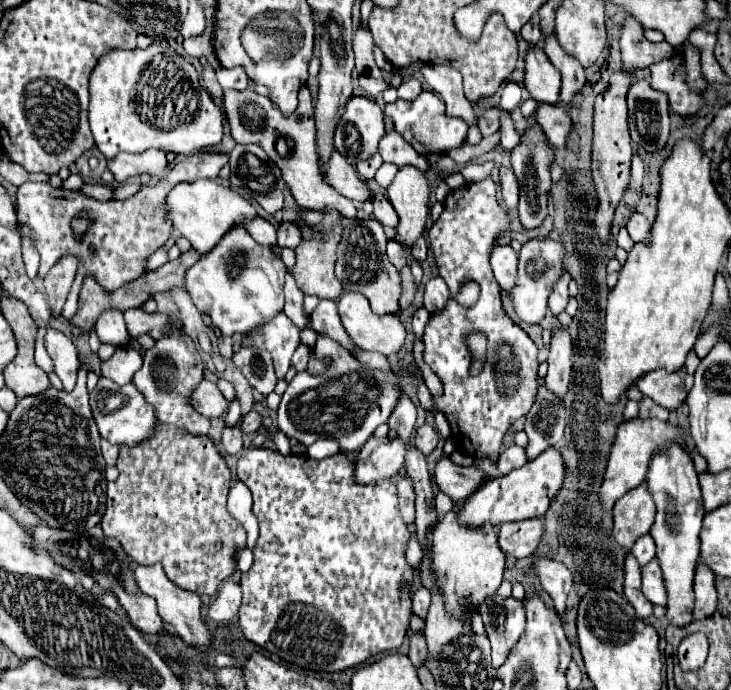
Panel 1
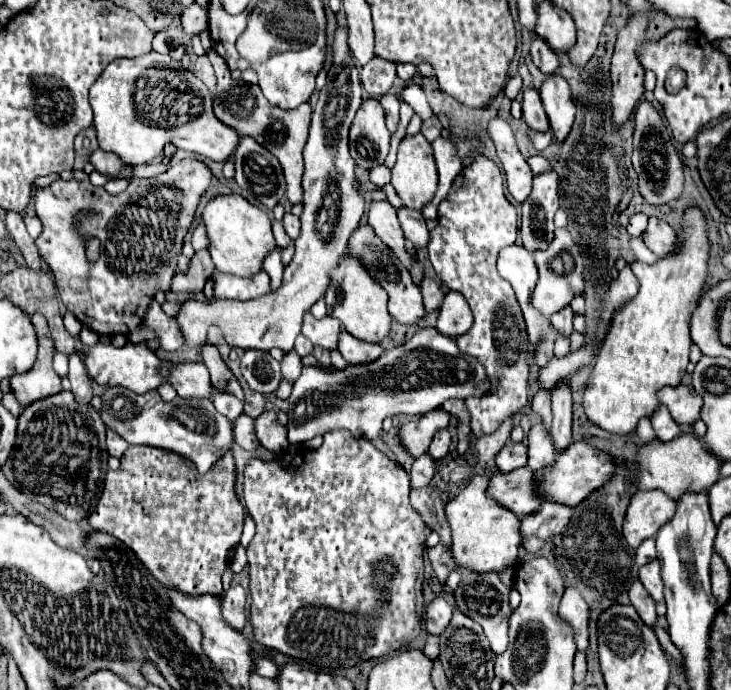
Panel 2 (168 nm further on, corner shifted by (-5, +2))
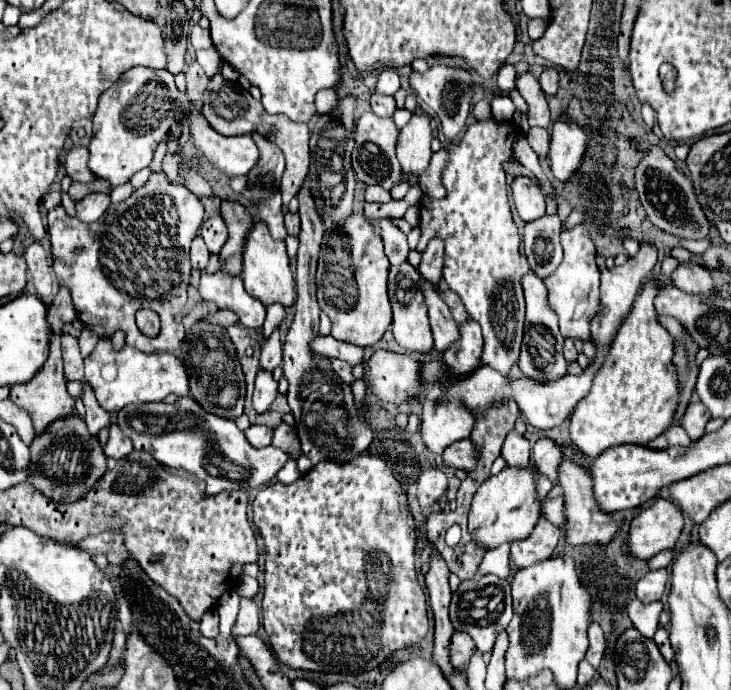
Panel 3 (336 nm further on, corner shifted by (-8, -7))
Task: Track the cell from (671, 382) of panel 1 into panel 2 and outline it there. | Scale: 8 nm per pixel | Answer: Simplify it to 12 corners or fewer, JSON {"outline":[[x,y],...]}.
{"outline":[[664,387],[658,399],[678,425],[694,425],[702,397],[692,387]]}

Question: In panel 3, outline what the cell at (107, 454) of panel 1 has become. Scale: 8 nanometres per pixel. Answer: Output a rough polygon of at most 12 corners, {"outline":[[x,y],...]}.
{"outline":[[115,424],[103,446],[109,458],[121,460],[133,444]]}

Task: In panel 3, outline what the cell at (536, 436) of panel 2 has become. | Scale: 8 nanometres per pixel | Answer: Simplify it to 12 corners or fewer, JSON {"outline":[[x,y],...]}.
{"outline":[[535,472],[535,484],[537,484],[537,494],[543,498],[553,484],[551,480]]}

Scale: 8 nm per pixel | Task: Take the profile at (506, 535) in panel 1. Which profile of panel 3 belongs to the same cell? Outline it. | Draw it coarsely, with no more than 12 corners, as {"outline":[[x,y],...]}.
{"outline":[[563,454],[565,542],[607,544],[617,524],[599,510],[587,470]]}

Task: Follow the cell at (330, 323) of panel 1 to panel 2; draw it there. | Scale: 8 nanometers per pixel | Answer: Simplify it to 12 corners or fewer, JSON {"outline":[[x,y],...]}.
{"outline":[[340,333],[346,363],[364,365],[384,355],[384,347]]}

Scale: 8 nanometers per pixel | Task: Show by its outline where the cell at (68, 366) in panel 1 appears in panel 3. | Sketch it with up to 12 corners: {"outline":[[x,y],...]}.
{"outline":[[87,382],[81,400],[85,422],[91,434],[97,434],[103,426],[111,424],[111,414],[99,406],[93,388]]}

